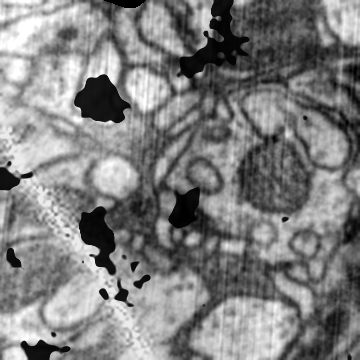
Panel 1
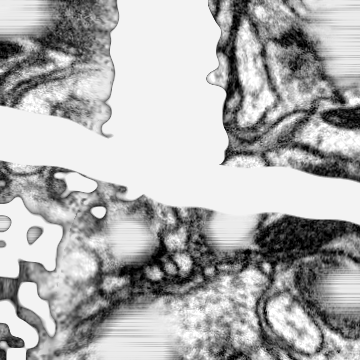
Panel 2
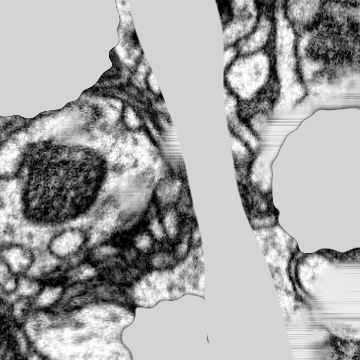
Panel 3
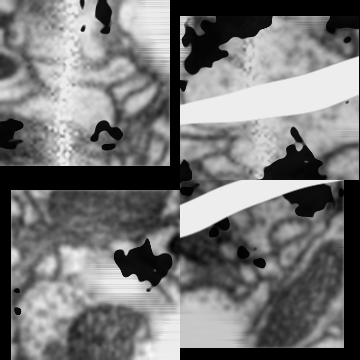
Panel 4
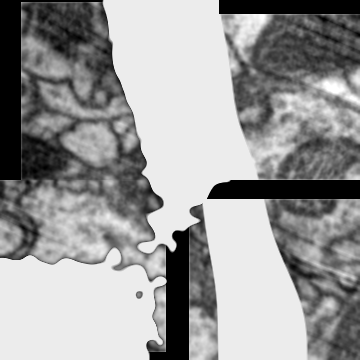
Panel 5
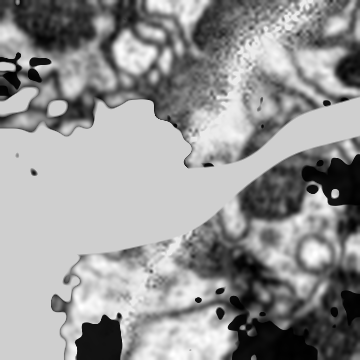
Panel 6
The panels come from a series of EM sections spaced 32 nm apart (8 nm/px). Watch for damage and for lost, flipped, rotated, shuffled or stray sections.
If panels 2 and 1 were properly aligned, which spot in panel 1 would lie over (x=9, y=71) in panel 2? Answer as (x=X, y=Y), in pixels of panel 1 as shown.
(x=347, y=98)

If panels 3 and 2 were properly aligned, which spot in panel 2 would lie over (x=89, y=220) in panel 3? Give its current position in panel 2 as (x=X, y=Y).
(x=102, y=243)

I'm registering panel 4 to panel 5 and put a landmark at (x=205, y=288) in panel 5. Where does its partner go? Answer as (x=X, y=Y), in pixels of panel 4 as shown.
(x=221, y=270)

